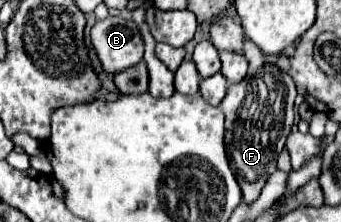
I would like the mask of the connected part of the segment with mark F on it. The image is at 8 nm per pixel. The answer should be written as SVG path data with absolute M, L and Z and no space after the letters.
M271 63L263 65L257 75L247 75L241 83L229 85L229 91L221 103L221 109L227 117L225 149L245 203L253 203L259 197L267 177L275 171L275 161L285 147L285 139L295 121L295 95L297 91L293 77Z

